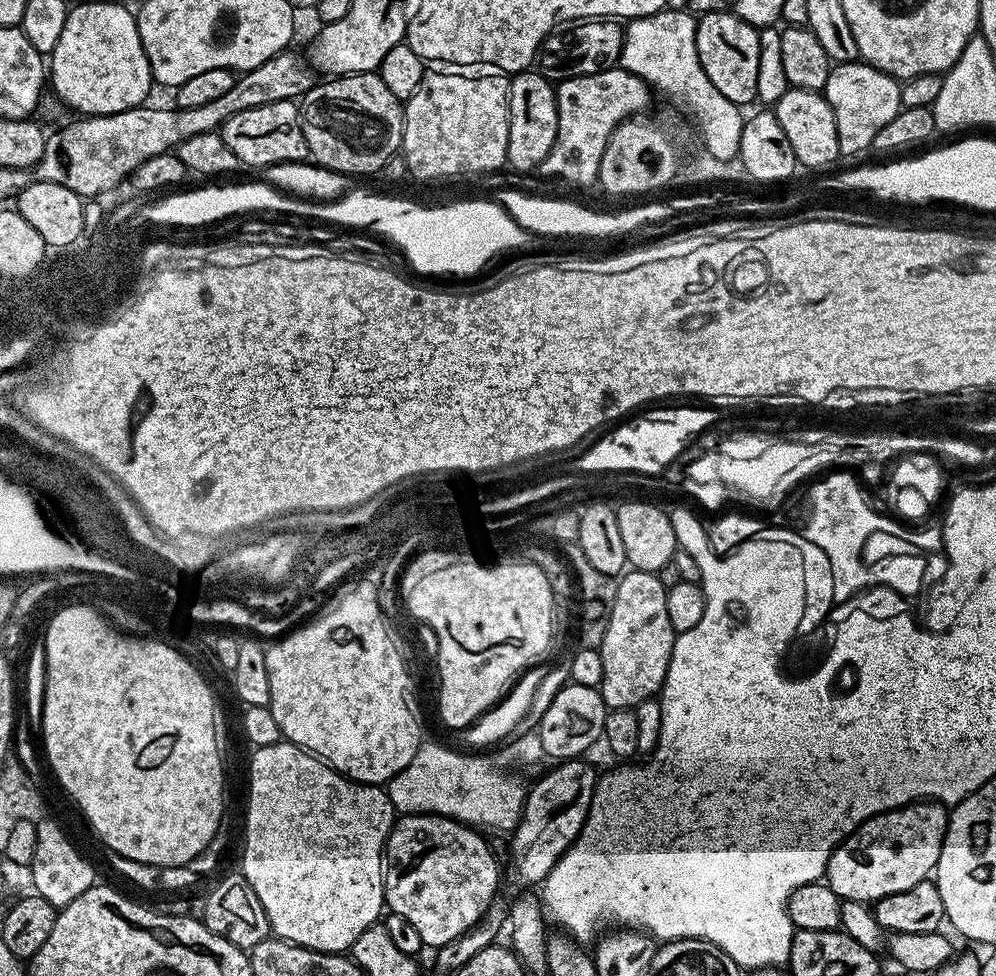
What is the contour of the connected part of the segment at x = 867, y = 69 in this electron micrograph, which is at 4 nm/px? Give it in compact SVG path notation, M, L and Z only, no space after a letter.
M857 62L833 67L822 95L830 102L830 110L834 110L841 157L856 156L872 148L874 134L900 113L900 86L901 81L895 76L887 76L872 64Z

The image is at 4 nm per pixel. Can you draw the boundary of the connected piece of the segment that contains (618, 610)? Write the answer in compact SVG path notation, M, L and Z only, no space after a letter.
M628 570L619 577L616 585L616 597L614 598L614 610L610 614L610 626L606 626L606 638L598 649L600 657L602 658L602 682L598 689L600 697L604 699L605 708L611 710L614 708L630 708L633 710L639 709L639 704L644 704L648 699L655 697L657 693L663 689L664 679L666 678L666 670L670 666L670 658L672 657L672 647L676 641L678 633L670 626L670 618L666 614L666 594L668 589L664 588L661 582L658 582L655 572L638 572L635 570Z

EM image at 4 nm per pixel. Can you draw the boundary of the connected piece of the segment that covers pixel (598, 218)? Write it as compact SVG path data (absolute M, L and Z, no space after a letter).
M504 188L498 197L501 208L505 208L525 230L540 236L560 236L567 238L571 232L613 232L615 228L628 228L628 224L637 224L644 216L652 216L652 212L661 212L662 203L648 202L637 208L628 208L625 212L591 212L572 200L547 200L544 196L531 196L528 192L515 192L512 188Z

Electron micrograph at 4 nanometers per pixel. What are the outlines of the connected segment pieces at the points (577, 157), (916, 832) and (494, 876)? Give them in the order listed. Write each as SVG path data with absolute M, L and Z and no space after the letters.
M613 66L598 74L559 81L555 85L558 102L558 134L550 154L540 164L539 175L561 176L572 184L597 183L599 160L614 130L625 120L639 117L648 108L649 85L625 68Z
M939 802L907 804L905 808L895 808L892 812L871 816L862 826L845 836L844 841L830 854L830 862L824 871L826 883L841 900L853 900L869 906L890 894L902 894L902 890L918 886L918 882L929 879L936 871L949 819L949 809Z
M404 814L393 823L392 833L384 846L384 903L389 913L401 915L418 930L422 944L429 949L438 949L466 934L466 930L477 924L492 901L497 899L500 868L496 865L495 854L480 836L483 835L477 829L448 816Z

